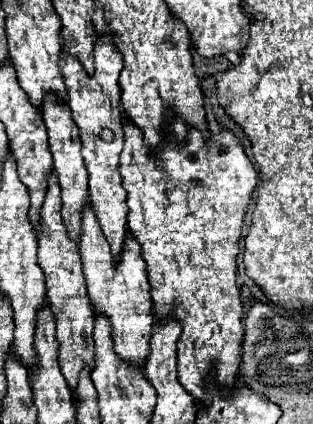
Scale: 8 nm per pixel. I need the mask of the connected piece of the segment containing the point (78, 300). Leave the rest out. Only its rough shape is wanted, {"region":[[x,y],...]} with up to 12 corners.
{"region":[[57,176],[41,208],[39,266],[57,324],[59,366],[77,388],[93,370],[95,312]]}

